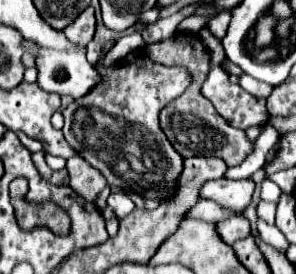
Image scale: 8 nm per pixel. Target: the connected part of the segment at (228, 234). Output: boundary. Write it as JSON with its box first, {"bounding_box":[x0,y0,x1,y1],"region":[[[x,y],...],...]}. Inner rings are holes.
{"bounding_box":[217,215,251,245],"region":[[[235,215],[231,219],[217,223],[217,235],[221,237],[223,243],[229,243],[229,245],[233,245],[239,239],[245,239],[249,231],[251,231],[249,221],[243,215]]]}

